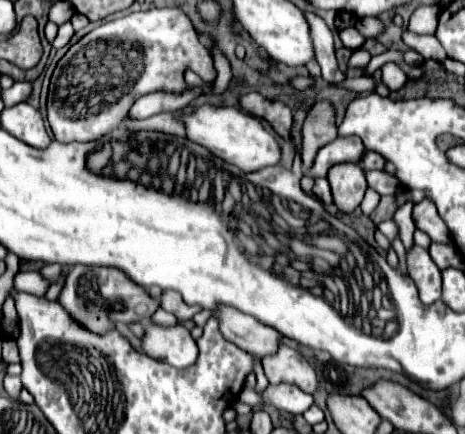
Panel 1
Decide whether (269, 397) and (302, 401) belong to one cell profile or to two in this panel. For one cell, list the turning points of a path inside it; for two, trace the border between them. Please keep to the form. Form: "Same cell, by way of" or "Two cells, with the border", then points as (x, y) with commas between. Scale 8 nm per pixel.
Same cell, by way of (285, 397)

